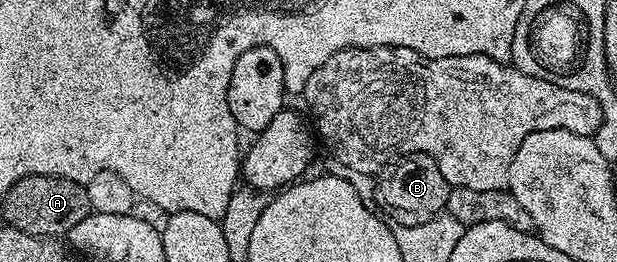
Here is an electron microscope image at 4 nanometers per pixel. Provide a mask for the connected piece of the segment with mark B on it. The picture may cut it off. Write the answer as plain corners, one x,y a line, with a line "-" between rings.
427,154
410,155
384,167
375,183
378,209
381,208
394,225
406,229
415,229
442,213
446,209
452,189
441,174
436,161

